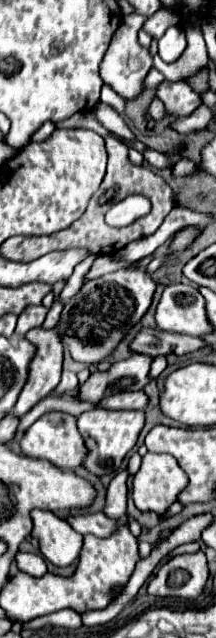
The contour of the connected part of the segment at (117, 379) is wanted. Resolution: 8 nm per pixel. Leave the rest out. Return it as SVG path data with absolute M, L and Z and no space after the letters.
M131 355L131 359L113 363L107 371L91 373L91 377L79 385L79 399L95 403L111 393L141 391L151 381L151 361L153 357L147 355Z

